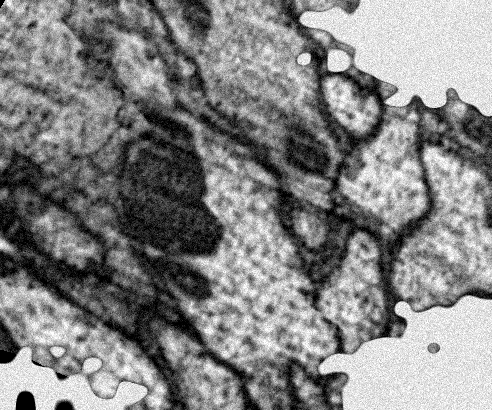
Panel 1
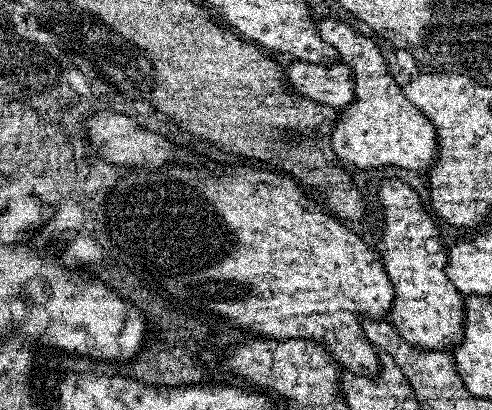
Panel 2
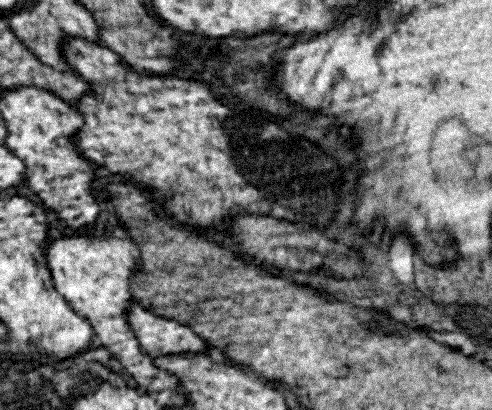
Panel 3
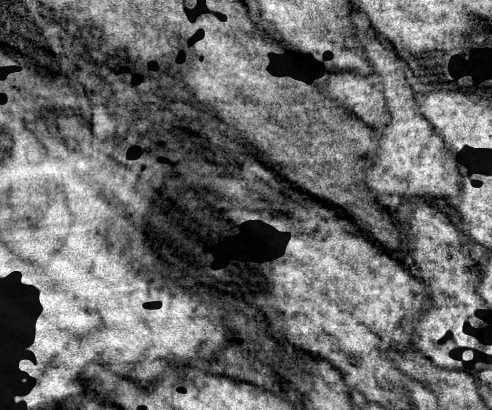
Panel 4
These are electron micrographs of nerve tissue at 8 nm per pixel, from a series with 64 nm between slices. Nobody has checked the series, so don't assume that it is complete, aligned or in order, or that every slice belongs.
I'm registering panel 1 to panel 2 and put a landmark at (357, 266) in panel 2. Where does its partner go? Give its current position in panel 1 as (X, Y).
(319, 329)

